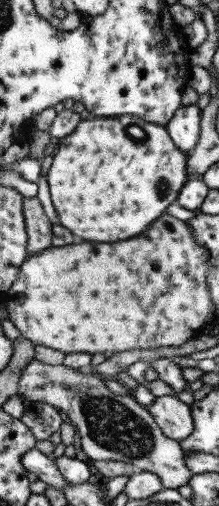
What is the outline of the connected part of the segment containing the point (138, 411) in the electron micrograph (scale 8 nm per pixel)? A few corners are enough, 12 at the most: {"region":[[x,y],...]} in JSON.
{"region":[[33,359],[25,400],[53,404],[93,461],[131,463],[167,489],[193,475],[184,447],[132,395]]}

